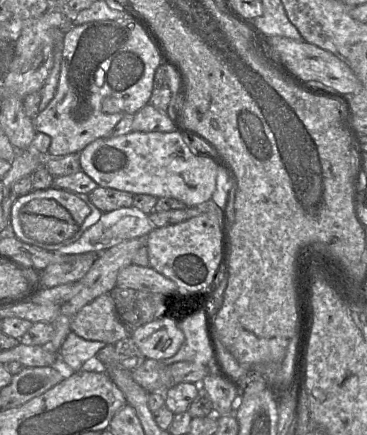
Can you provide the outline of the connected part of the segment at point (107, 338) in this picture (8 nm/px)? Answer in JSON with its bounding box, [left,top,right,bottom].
[71,294,128,344]

